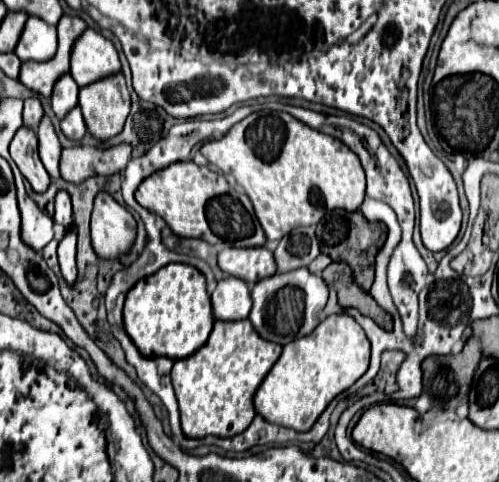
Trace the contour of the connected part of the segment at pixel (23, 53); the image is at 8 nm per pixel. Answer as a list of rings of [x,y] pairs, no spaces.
[[[28,17],[28,25],[22,31],[16,55],[20,61],[46,61],[56,55],[58,35],[54,27],[48,27],[42,19]]]

